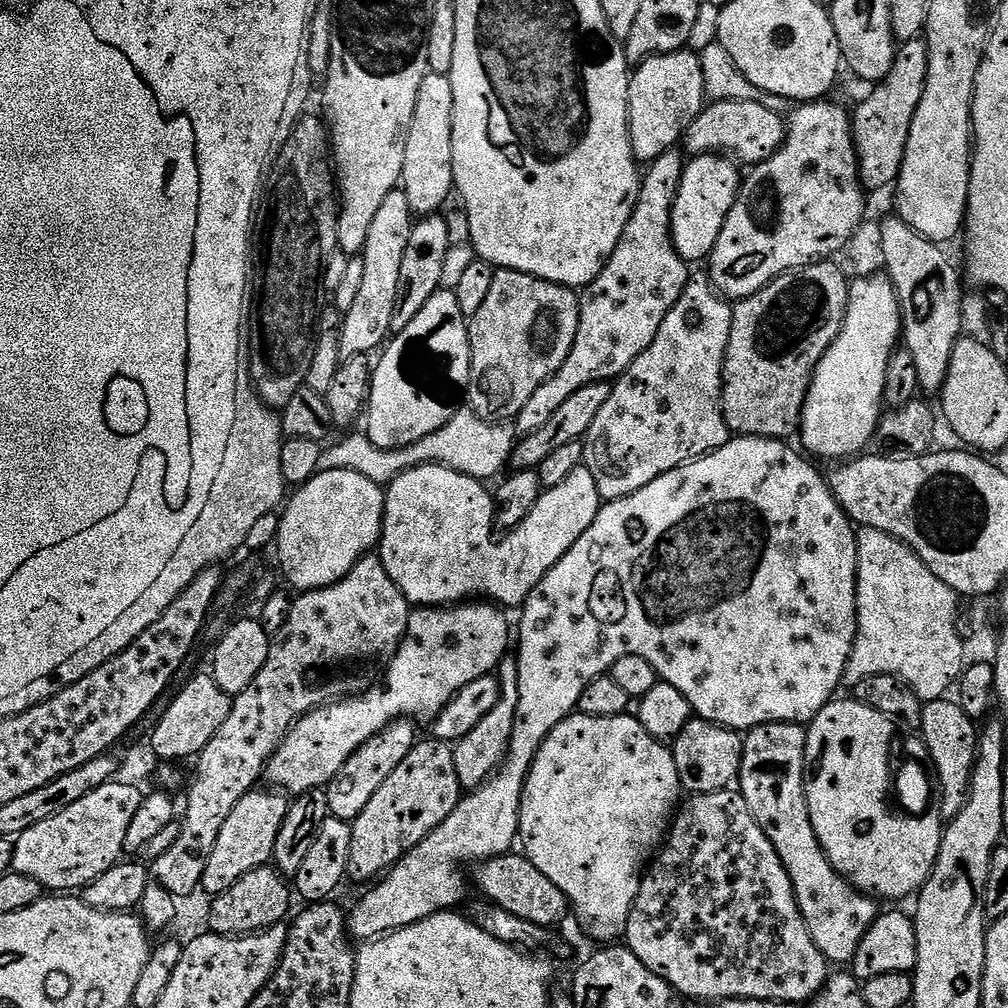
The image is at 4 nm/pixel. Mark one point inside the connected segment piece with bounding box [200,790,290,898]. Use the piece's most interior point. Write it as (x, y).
(246, 841)

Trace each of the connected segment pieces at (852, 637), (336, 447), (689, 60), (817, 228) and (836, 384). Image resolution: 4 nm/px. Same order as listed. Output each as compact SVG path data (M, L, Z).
M736 436L729 439L718 450L709 452L708 455L700 457L698 460L689 460L681 468L670 470L666 474L662 474L658 478L654 478L654 482L650 482L650 486L642 486L642 490L638 490L634 494L630 494L621 500L609 500L601 507L599 514L594 518L594 522L590 522L590 530L586 530L586 534L582 534L582 538L578 538L578 542L574 542L574 546L570 546L570 550L558 563L551 568L546 574L546 578L542 578L542 582L538 582L538 586L534 586L534 590L526 598L526 602L519 609L520 615L520 645L515 645L514 659L518 662L518 714L514 718L514 730L510 734L510 742L508 743L508 754L503 764L496 769L496 775L491 776L481 788L473 788L467 794L461 795L458 806L454 806L454 810L450 810L450 818L446 818L446 822L442 822L442 826L438 826L434 830L430 830L430 834L426 834L426 838L422 838L422 842L418 842L418 846L414 846L414 850L410 850L404 855L394 867L389 868L383 876L379 877L371 885L372 888L356 905L353 906L352 912L347 913L346 923L348 926L349 937L356 942L371 942L379 940L381 936L387 936L389 932L397 932L406 926L414 926L414 922L430 918L439 912L447 912L449 910L459 909L460 903L468 896L468 884L464 881L464 864L479 865L481 862L494 858L495 856L506 856L513 851L512 843L517 843L520 834L520 799L522 798L522 790L526 778L530 774L530 766L534 762L534 758L538 754L538 750L542 746L542 742L550 734L550 730L554 730L554 726L558 726L558 722L562 722L567 716L573 715L580 707L580 699L582 698L582 690L586 686L590 686L590 682L594 678L611 673L614 662L618 662L618 658L626 658L630 654L638 654L638 658L646 658L646 662L650 662L650 666L654 666L657 677L663 683L674 686L674 690L678 690L684 697L686 702L690 702L693 713L699 719L709 720L711 724L720 724L724 728L733 730L751 730L762 726L763 724L803 724L805 726L812 723L813 718L817 716L822 709L830 703L837 695L836 687L841 687L844 671L848 665L848 659L852 653L852 647L856 641L856 537L857 529L854 527L848 515L842 510L842 506L834 498L831 488L828 487L828 481L815 468L813 461L807 455L795 452L791 448L791 443L784 440L767 440L764 436Z
M467 406L457 408L450 422L446 422L446 426L434 430L434 434L426 434L426 438L418 438L418 442L410 446L401 448L374 446L374 442L370 442L370 438L363 431L355 432L348 434L353 436L348 436L345 440L323 449L321 458L318 459L319 471L354 470L365 478L370 478L370 482L387 486L394 478L398 478L398 474L406 470L423 464L441 464L475 480L488 482L491 476L499 477L505 471L504 464L506 468L506 461L518 443L515 423L491 424L488 420L478 418L478 414L474 414L474 410Z
M691 50L651 56L631 73L628 82L628 129L637 161L651 162L677 147L684 132L706 107L702 62Z
M831 99L813 100L811 102L801 103L793 107L790 112L790 119L786 124L784 133L784 144L772 155L769 160L755 165L752 172L743 177L740 185L740 193L726 218L726 226L722 226L722 234L718 234L718 242L714 246L710 259L707 261L707 275L710 277L713 286L721 296L732 302L745 300L748 296L753 296L758 290L765 288L771 280L782 275L784 272L791 272L793 268L804 268L807 264L827 261L835 252L843 253L849 247L849 244L859 233L861 225L865 223L864 217L864 195L865 189L860 183L860 174L856 165L856 143L852 141L852 118L849 109L844 109L840 104L831 104Z
M868 274L863 278L853 279L848 290L844 325L838 338L830 346L830 350L826 350L822 362L816 367L800 419L798 440L804 443L803 451L809 457L821 456L824 460L844 462L849 458L859 457L867 449L864 447L873 443L876 425L880 423L882 409L885 407L886 370L890 366L890 358L898 351L901 340L900 303L891 280L884 274Z

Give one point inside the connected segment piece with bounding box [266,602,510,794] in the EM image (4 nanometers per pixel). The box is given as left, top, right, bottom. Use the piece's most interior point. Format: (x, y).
(445, 648)

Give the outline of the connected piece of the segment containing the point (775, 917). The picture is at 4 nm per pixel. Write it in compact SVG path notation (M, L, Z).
M736 790L711 792L701 796L693 795L683 801L682 807L675 813L670 831L659 849L658 855L651 861L650 867L645 871L640 881L638 898L634 898L634 906L630 910L630 918L623 939L626 941L626 947L638 958L638 962L642 962L642 966L646 966L646 970L658 974L658 978L662 978L672 987L673 993L679 994L681 997L683 997L682 995L689 996L692 1000L705 1000L705 1002L714 1000L782 1000L789 1005L800 1004L803 1000L804 1003L811 1001L816 993L821 992L830 975L830 961L821 954L818 946L814 946L814 938L810 938L810 930L800 913L794 886L782 866L782 858L778 858L770 838L766 838L762 826L758 826L758 822L754 818L754 814L750 814L750 806L746 806L746 798Z

